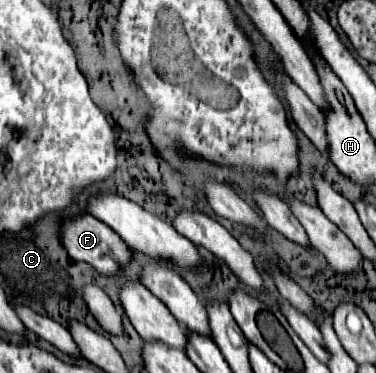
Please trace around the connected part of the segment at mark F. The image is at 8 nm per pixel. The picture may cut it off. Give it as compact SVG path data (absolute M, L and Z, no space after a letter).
M91 215L67 217L65 223L61 223L61 245L67 249L71 259L85 261L105 275L115 275L119 265L123 265L131 257L127 243L111 227L107 227L105 223L101 223L99 219Z

